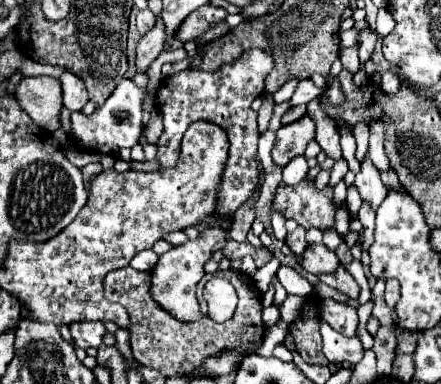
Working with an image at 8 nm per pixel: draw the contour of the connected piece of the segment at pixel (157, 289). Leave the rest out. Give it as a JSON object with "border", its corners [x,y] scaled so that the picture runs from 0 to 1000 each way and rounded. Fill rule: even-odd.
{"border":[[[483,583],[474,599],[456,604],[451,625],[420,630],[420,635],[401,641],[401,646],[374,656],[361,672],[361,688],[342,708],[342,729],[347,729],[342,760],[347,760],[347,776],[379,813],[388,813],[401,833],[438,839],[438,833],[456,828],[456,807],[451,807],[451,792],[447,792],[447,776],[442,776],[442,750],[447,750],[447,734],[465,719],[460,688],[474,677],[478,656],[506,646],[506,635],[510,635],[510,594],[501,583]]]}

